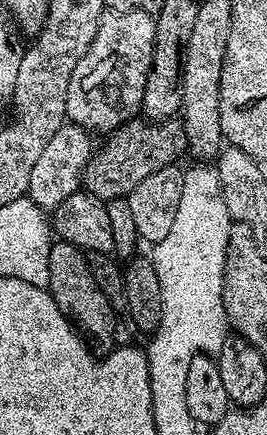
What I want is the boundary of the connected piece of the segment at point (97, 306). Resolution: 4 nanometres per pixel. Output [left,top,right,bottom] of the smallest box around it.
[49,239,118,354]

